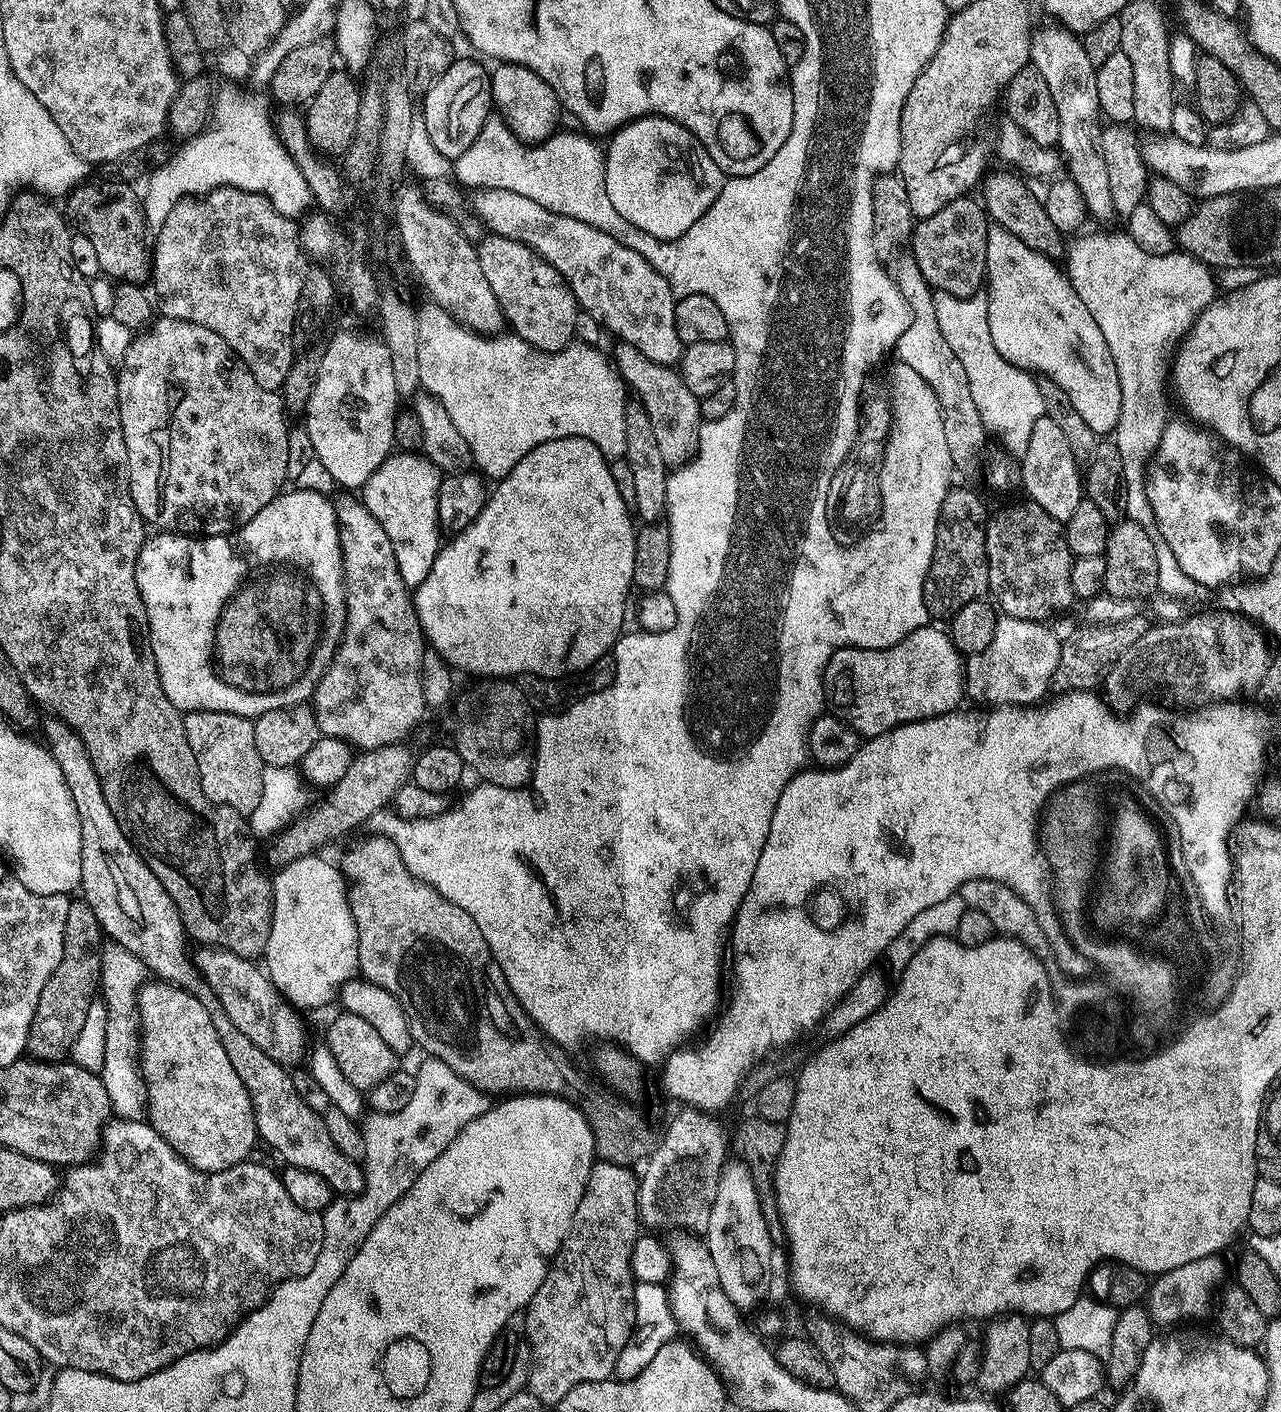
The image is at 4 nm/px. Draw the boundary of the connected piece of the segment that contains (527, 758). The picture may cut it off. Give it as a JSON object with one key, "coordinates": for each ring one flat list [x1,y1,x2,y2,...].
{"coordinates":[[494,678,491,679,487,684,489,684,489,686,485,688,484,694,481,696,481,698,479,698,480,692,476,688,468,688,464,693,461,691,459,695,455,697,454,705,456,704,456,709,453,710,452,716,454,719,456,719,456,721,454,721,452,724,452,737,450,737,450,743,457,754,462,757,465,767,471,771,473,769,480,776,478,778,483,783,501,786,503,789,523,788,531,781,532,765,534,763,533,755,530,753,529,739,528,742,525,739,526,733,529,735,532,730,532,717,530,718,530,714,532,714,532,707,526,702,525,695,522,694,520,688,515,684,515,681,504,678]]}

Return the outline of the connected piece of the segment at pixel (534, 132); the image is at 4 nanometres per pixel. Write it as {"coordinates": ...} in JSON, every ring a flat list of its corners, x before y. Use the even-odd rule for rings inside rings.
{"coordinates":[[497,63,491,69,492,102,498,109,499,115,508,124,508,129,515,133,525,144,540,144,557,131,562,109,560,100,554,90,542,77,534,74,521,64]]}

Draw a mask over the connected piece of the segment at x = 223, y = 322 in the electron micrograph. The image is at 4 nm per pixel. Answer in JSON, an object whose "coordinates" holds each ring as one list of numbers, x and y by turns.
{"coordinates":[[216,188,215,191,207,193,205,198,185,198,181,200,180,203,174,206,174,210,170,210,170,214,166,214,166,222,158,229,158,233,155,235,157,236,156,248,154,244,154,251,150,256,150,280,152,276,152,284,156,287,156,292,154,291,154,300,158,305,159,315,170,320,181,320,182,322,197,324,198,326,206,326,206,330,214,330,214,334,218,334,218,338,222,338,226,342,226,346,230,346,236,351,236,356,246,367,248,367,250,374,254,374,254,378,258,378,258,386,263,386,264,389,270,390,271,392,280,392,281,389,283,389,284,383,286,382,286,374,290,374,290,370,294,363,294,355,292,356,292,354,294,354,293,336,296,330,296,311,298,310,299,295,302,291,304,273,306,271,306,265,304,265,306,256,302,251,302,232,296,223,297,221,293,219,293,217,278,214,278,210,274,210,274,206,270,203,268,197,263,194,257,192,243,192,240,188]]}

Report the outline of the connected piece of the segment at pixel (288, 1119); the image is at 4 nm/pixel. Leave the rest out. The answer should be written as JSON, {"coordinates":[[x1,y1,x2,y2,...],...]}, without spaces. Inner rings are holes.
{"coordinates":[[52,722,48,728,46,747,52,753,54,762,58,762,58,770,62,770,62,778,70,790,70,798,74,798,74,810,78,810,78,822,82,826,82,878,79,891,82,893,82,899,90,906,90,910,94,910,94,918,98,918,101,933,111,943,121,944,123,948,130,950,130,954,134,954,148,967,153,977,175,984,177,988,185,988,191,996,198,998,198,1002,202,1002,202,1006,206,1006,206,1014,210,1014,210,1022,214,1022,214,1030,218,1030,218,1038,230,1058,230,1066,234,1066,238,1078,242,1078,242,1086,246,1086,246,1094,250,1094,257,1137,263,1143,265,1140,285,1160,283,1162,285,1165,310,1170,324,1178,333,1193,341,1197,361,1195,364,1191,363,1167,357,1161,346,1158,346,1154,342,1154,342,1150,334,1146,334,1141,330,1138,330,1130,326,1130,324,1125,323,1115,310,1110,310,1106,302,1102,298,1090,294,1090,292,1072,278,1061,272,1061,261,1047,250,1042,249,1038,246,1038,246,1035,230,1022,229,1015,222,1008,222,1002,215,997,210,986,197,972,193,959,188,952,186,954,184,946,186,933,182,926,182,918,178,914,178,906,174,906,174,898,166,894,166,886,162,886,162,882,154,878,150,866,146,866,146,862,135,846,128,841,122,826,118,826,110,806,106,806,106,796,102,794,98,776,85,752,82,740,72,728,67,728,59,722]]}

